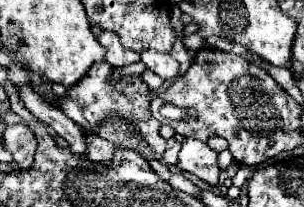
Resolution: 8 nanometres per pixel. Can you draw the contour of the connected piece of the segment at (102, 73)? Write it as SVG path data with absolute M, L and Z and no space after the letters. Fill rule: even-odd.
M107 61L95 63L95 67L91 67L91 71L87 71L87 75L83 75L83 79L79 79L79 83L75 83L75 87L67 89L65 97L59 97L61 111L65 111L67 117L85 135L95 133L95 129L99 125L103 125L107 121L107 117L121 117L131 123L131 129L135 135L139 135L157 155L161 155L165 151L165 139L159 135L161 123L157 119L153 119L153 115L149 111L153 93L149 91L149 87L141 79L141 75L123 75L117 79L115 85L109 81L111 75L113 75L113 67Z

